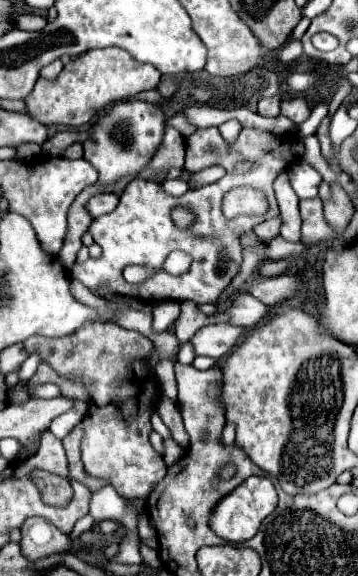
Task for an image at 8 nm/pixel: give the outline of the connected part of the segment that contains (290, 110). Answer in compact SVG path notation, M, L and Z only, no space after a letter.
M283 98L281 100L281 114L287 116L289 120L293 120L295 126L299 126L301 122L305 122L309 118L311 110L303 98Z

